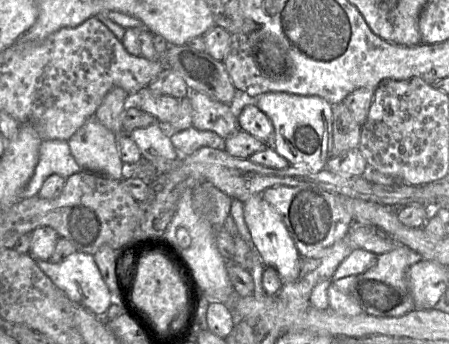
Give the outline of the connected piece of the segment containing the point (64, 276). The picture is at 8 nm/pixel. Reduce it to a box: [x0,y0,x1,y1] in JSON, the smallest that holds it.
[36,251,113,320]

